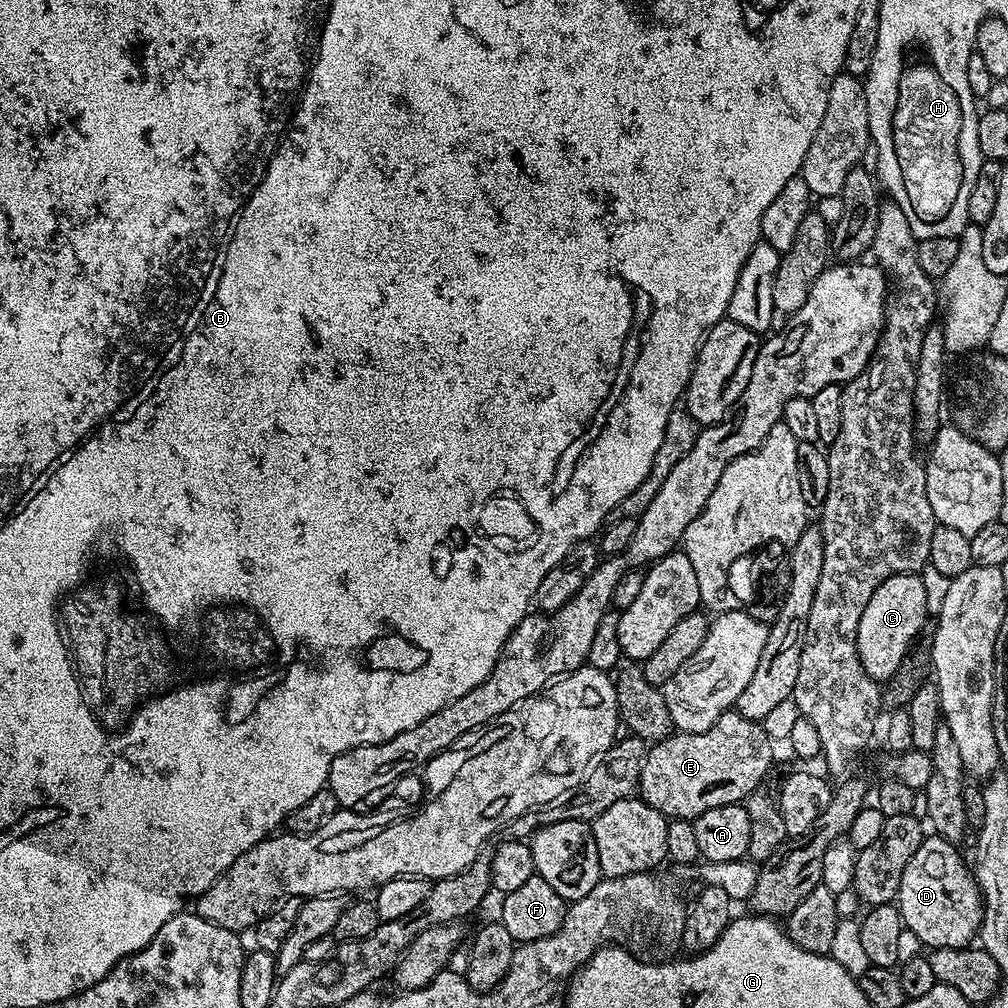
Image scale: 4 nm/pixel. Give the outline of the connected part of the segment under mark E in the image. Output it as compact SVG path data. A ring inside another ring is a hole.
M729 710L705 732L676 732L664 740L655 741L647 749L640 768L639 799L645 800L654 810L674 820L695 821L696 817L714 810L714 806L730 806L747 801L756 788L765 783L764 775L772 764L772 740L763 723L746 718Z

